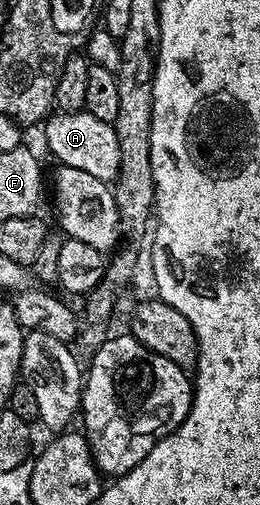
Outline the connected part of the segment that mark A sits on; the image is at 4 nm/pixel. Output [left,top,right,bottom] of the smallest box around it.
[44,111,121,184]

